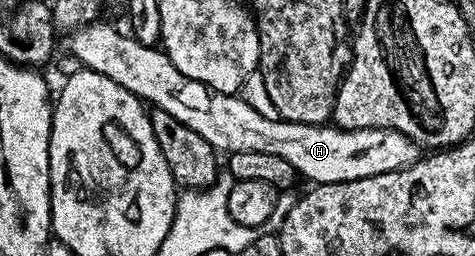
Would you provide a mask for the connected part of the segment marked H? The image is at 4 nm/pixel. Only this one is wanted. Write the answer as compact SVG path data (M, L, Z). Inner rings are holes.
M104 22L88 23L69 34L72 36L68 39L68 51L80 62L77 64L110 77L110 81L122 85L145 104L154 103L155 108L170 113L170 117L178 117L178 121L190 125L198 137L206 137L217 152L274 153L274 157L290 161L297 176L304 178L305 175L312 185L358 181L378 173L400 171L422 158L420 144L394 129L359 127L344 131L335 125L288 123L279 117L262 117L262 113L239 94L213 91L202 81L186 77L159 46L139 43L131 34L123 35Z

